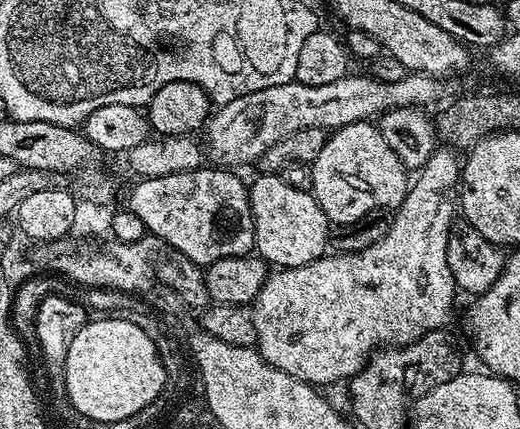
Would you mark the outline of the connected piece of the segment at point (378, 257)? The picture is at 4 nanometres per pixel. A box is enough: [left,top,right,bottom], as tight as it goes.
[252,145,460,389]

